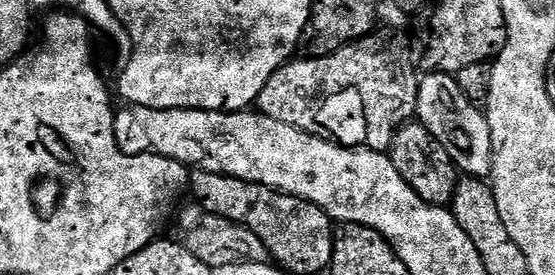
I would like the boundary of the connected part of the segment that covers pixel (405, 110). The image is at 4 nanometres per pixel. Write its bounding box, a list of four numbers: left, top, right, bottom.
[255,33,420,152]

